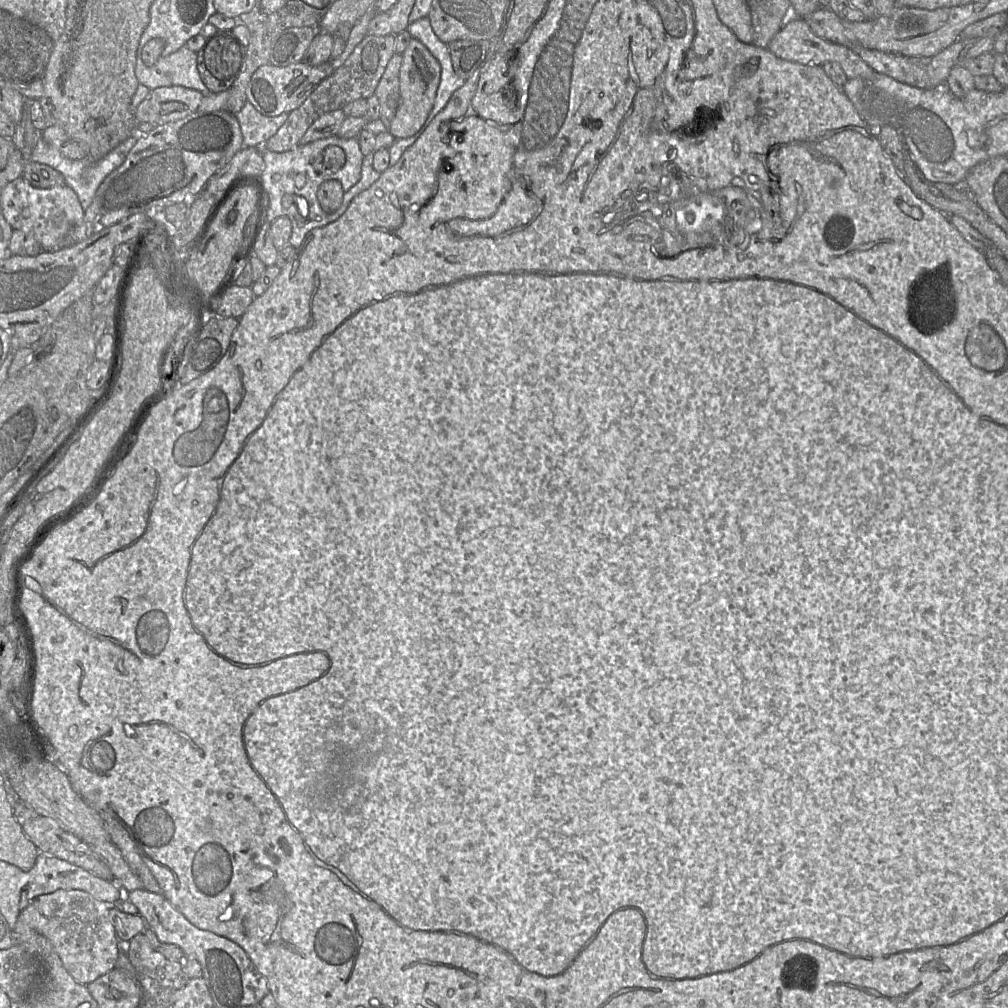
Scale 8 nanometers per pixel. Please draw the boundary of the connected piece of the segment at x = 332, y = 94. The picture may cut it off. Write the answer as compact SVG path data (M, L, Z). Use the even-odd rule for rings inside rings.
M367 35L357 45L347 60L314 89L309 97L295 110L289 113L286 122L276 134L265 143L264 147L273 152L286 152L297 145L308 128L320 116L327 112L342 109L352 101L367 99L375 94L376 88L395 52L397 35Z

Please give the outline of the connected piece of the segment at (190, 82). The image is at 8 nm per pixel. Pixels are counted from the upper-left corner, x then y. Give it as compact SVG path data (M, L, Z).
M186 45L167 57L160 57L151 67L136 59L135 74L139 85L131 100L134 110L149 97L152 90L159 87L183 86L201 92L204 97L214 94L201 80L197 52Z

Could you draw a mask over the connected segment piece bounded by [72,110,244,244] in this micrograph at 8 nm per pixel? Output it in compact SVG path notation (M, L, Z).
M227 110L195 112L138 135L125 161L97 189L92 203L85 209L83 223L72 229L73 244L136 213L165 209L181 202L190 207L191 200L204 190L210 177L243 147L239 122Z

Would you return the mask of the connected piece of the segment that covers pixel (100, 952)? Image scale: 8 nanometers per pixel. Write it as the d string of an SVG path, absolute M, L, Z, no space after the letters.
M57 890L35 898L20 912L13 929L13 936L17 944L18 934L34 930L43 935L51 942L66 971L78 983L88 985L114 969L119 957L119 939L109 919L111 907L113 905L97 900L88 892L82 890Z

